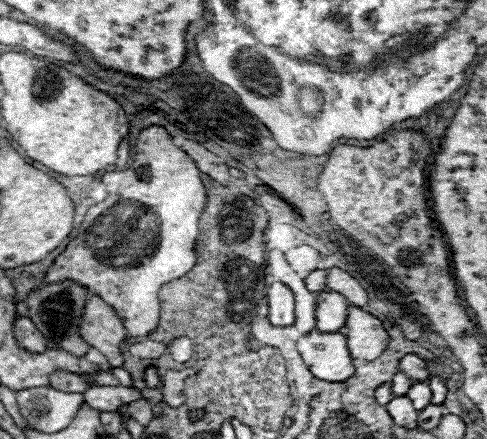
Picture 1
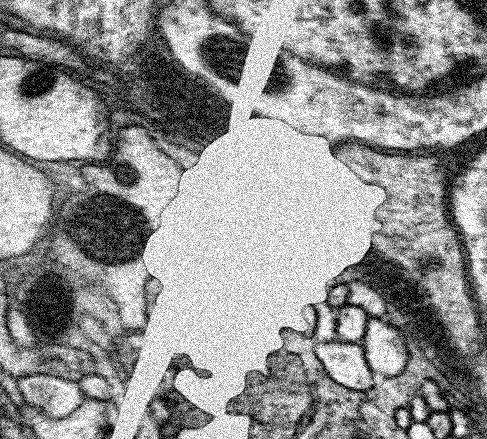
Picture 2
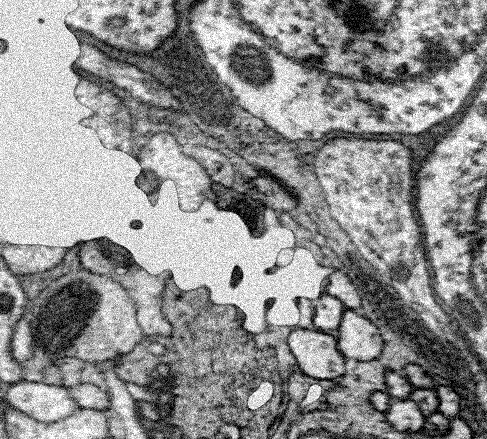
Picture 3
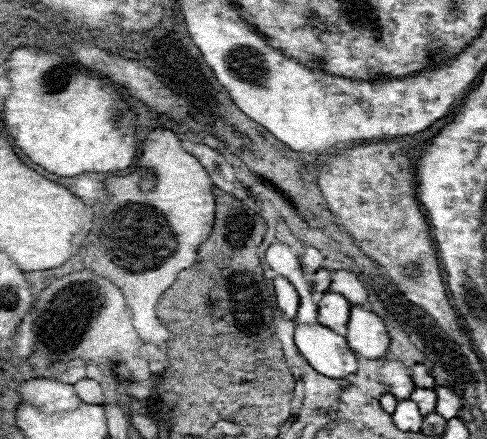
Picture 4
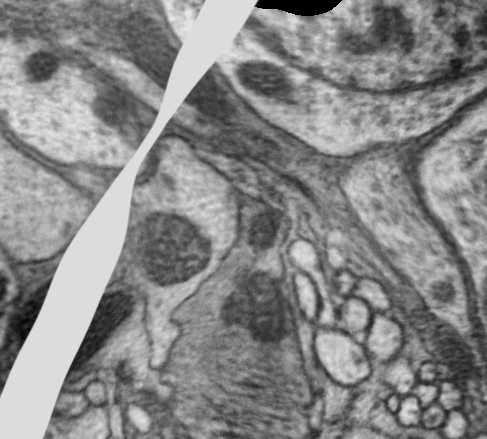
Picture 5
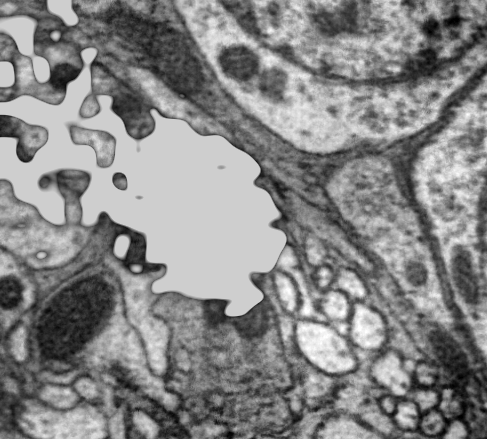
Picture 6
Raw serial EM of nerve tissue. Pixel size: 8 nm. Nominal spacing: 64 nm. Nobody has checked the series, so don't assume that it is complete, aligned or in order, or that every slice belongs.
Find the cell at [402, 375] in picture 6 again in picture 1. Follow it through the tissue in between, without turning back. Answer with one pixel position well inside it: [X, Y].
[401, 385]

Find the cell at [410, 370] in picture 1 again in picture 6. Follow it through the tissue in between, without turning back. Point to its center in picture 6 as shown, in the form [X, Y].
[427, 374]

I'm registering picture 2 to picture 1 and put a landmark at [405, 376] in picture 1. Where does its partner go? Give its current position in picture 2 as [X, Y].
[423, 403]

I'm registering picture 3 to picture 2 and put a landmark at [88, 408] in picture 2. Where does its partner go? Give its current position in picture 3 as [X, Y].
[81, 418]

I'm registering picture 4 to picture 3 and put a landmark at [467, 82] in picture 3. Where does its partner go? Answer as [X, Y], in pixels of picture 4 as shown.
[468, 77]

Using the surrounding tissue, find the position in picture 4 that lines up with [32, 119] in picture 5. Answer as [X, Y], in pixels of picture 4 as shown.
[43, 133]

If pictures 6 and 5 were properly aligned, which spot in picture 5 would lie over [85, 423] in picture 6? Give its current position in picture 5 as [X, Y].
[92, 426]

